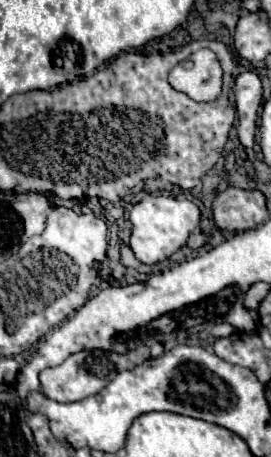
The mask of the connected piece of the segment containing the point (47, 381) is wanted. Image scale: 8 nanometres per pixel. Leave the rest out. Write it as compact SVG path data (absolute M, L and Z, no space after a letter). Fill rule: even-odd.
M136 347L134 351L128 351L126 355L114 353L114 351L102 351L102 349L92 349L92 351L78 351L74 355L70 355L62 365L52 367L52 369L44 369L40 373L40 383L42 383L42 393L58 403L74 403L74 401L82 401L90 395L96 395L98 391L102 391L102 387L106 387L106 383L110 383L110 379L114 379L114 375L118 371L128 371L138 367L138 363L144 363L150 357L150 349L148 347Z

